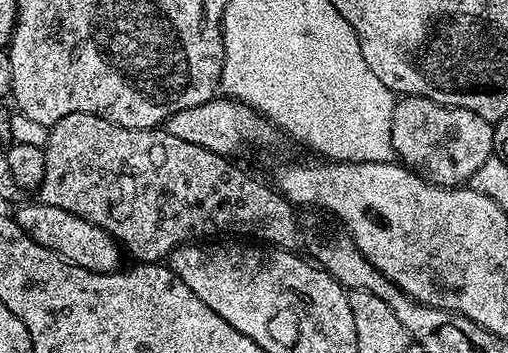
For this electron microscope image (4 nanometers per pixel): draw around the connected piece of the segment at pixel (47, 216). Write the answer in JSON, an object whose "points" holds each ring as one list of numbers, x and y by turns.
{"points":[[41,203,22,205,16,212,16,220,22,230,36,243,48,247,65,261,84,267,93,273,113,273,124,258,124,250,108,231,96,227,96,223,88,223,88,219,80,219,80,215,72,215,72,211,64,211,60,207,52,207]]}

